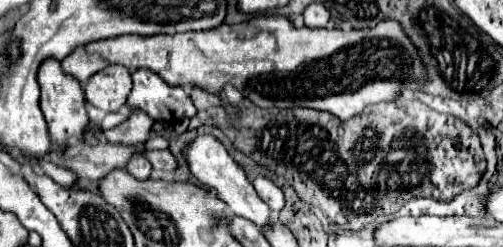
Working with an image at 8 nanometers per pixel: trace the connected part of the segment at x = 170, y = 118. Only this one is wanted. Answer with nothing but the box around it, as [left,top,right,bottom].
[127,69,197,125]

